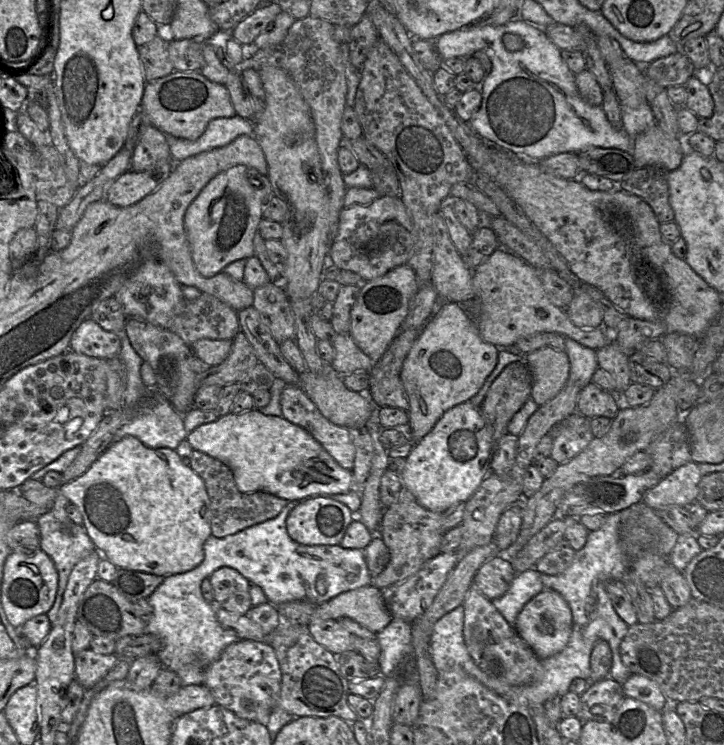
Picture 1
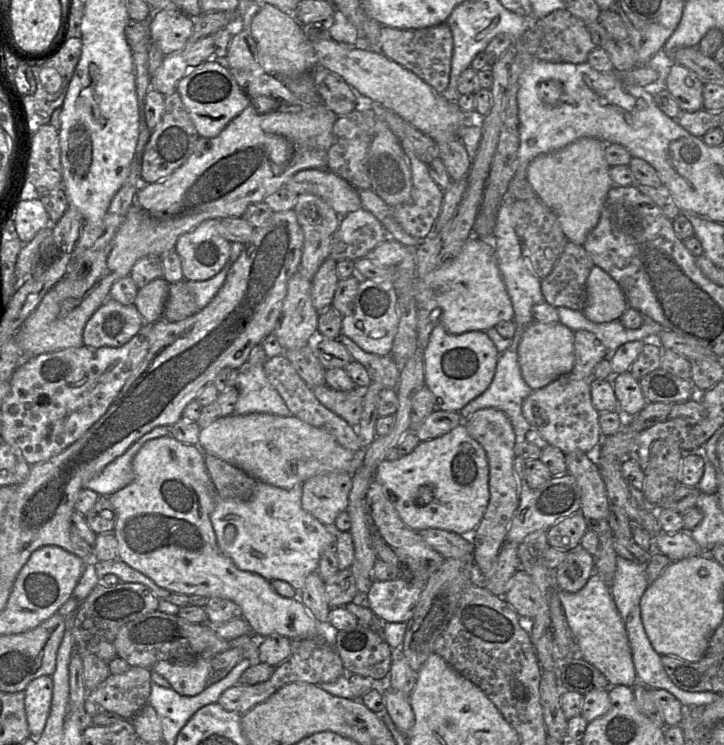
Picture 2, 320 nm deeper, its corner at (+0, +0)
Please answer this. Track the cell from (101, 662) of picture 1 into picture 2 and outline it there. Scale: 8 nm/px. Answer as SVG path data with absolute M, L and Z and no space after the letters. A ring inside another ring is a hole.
M130 666L124 673L110 674L97 688L88 692L85 702L87 719L100 711L108 711L124 720L132 720L148 704L150 692L149 668Z

